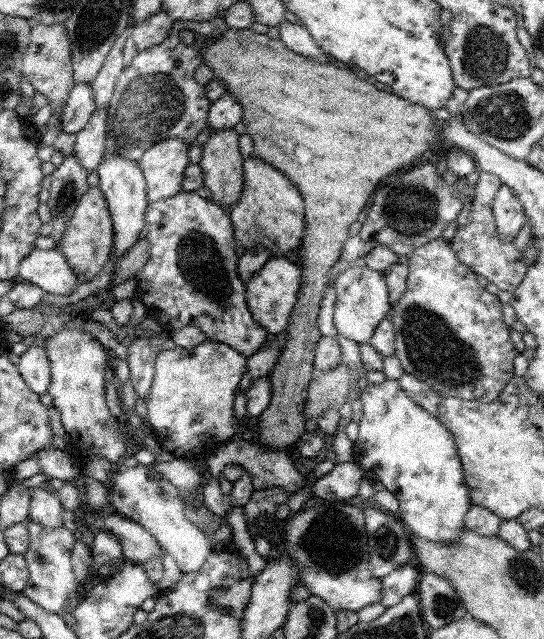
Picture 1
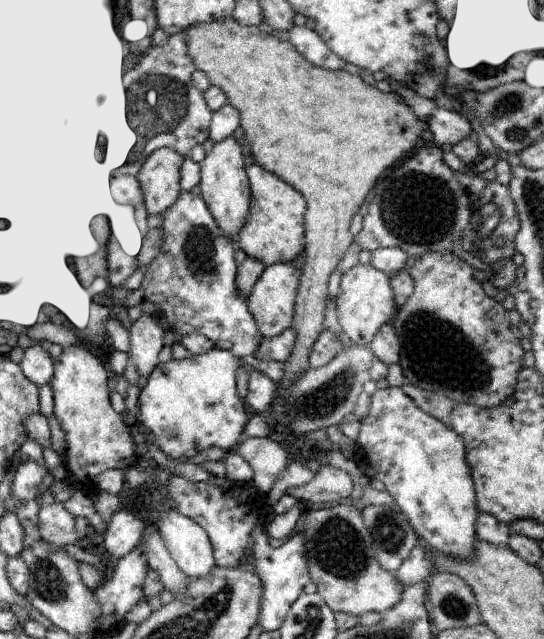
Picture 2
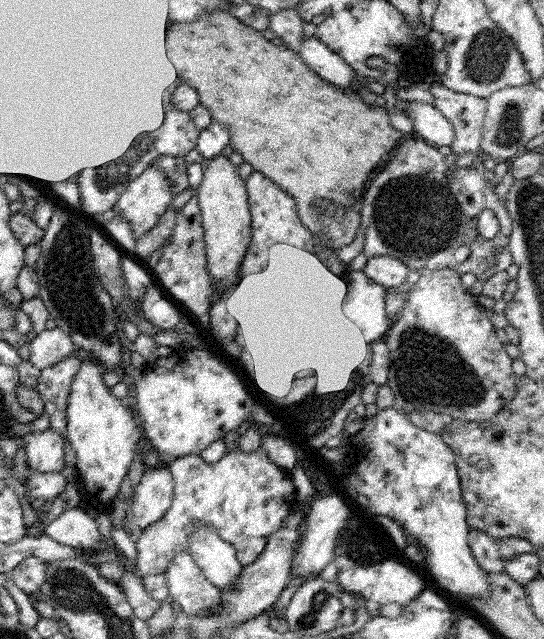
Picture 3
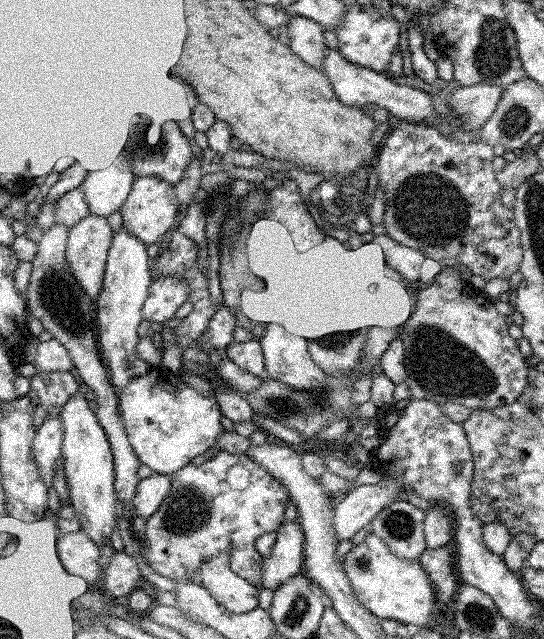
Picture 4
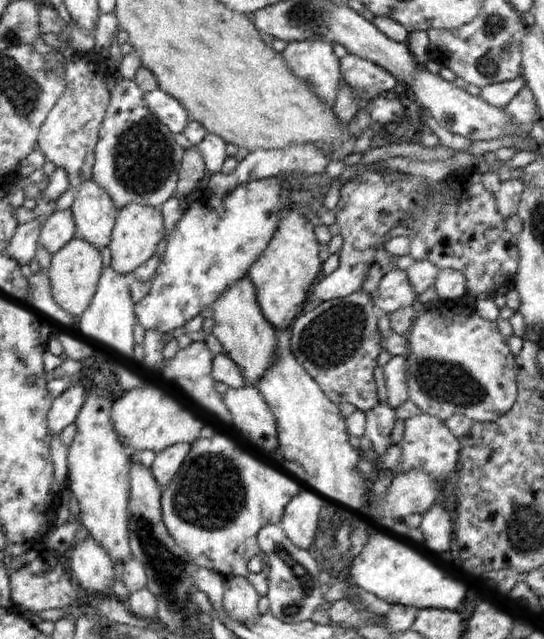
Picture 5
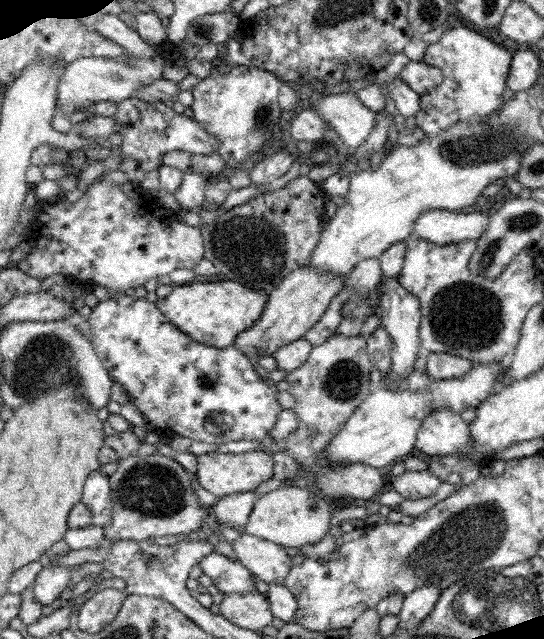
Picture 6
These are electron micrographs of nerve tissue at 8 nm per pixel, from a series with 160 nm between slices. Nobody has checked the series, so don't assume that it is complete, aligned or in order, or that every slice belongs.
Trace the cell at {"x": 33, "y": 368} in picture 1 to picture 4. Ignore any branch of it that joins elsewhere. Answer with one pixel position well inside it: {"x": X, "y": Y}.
{"x": 52, "y": 356}

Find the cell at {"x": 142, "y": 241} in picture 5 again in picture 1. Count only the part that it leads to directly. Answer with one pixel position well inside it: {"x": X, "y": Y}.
{"x": 164, "y": 165}

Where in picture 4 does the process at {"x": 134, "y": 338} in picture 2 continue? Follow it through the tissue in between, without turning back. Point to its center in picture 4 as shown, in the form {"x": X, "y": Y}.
{"x": 165, "y": 295}

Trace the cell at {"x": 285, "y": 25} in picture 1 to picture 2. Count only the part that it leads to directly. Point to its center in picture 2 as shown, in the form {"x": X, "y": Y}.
{"x": 305, "y": 41}

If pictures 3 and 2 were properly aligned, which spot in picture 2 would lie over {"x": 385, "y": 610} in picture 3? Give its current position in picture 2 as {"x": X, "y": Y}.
{"x": 372, "y": 623}

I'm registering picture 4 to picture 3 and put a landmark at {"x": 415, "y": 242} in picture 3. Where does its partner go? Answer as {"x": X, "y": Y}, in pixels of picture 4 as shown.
{"x": 423, "y": 234}

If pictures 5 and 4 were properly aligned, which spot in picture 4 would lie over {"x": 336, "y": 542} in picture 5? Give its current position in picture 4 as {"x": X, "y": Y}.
{"x": 331, "y": 552}

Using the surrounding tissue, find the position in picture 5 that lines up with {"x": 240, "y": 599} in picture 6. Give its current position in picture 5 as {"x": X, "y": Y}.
{"x": 11, "y": 211}

